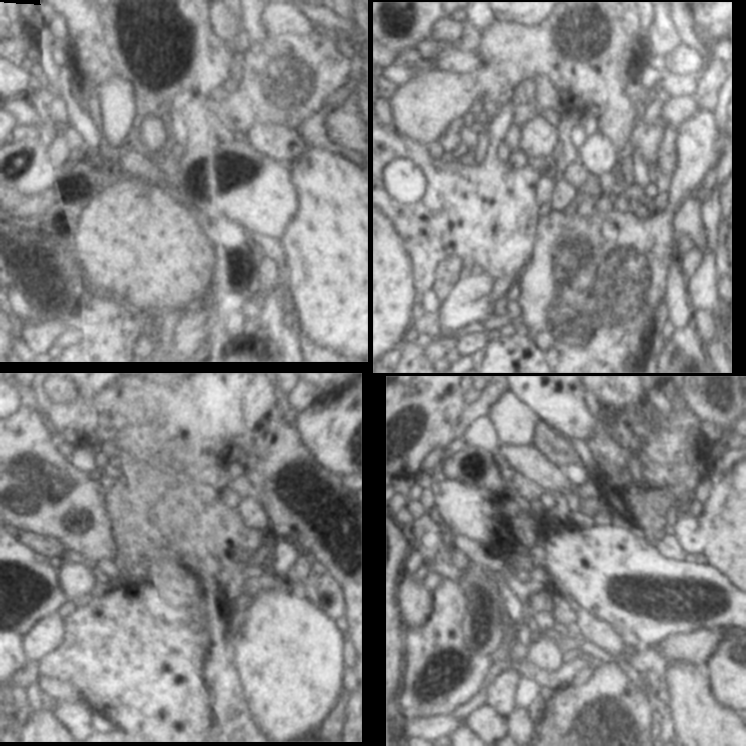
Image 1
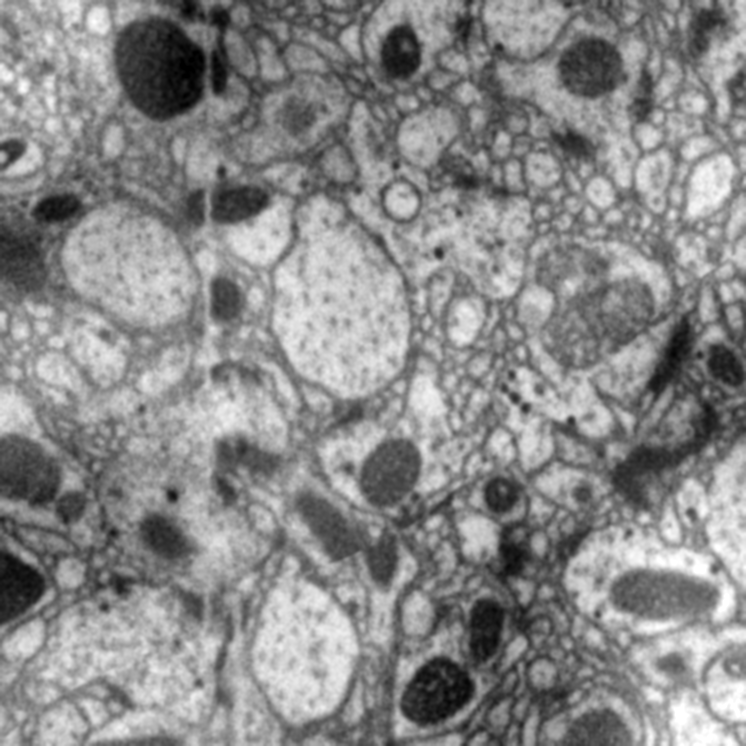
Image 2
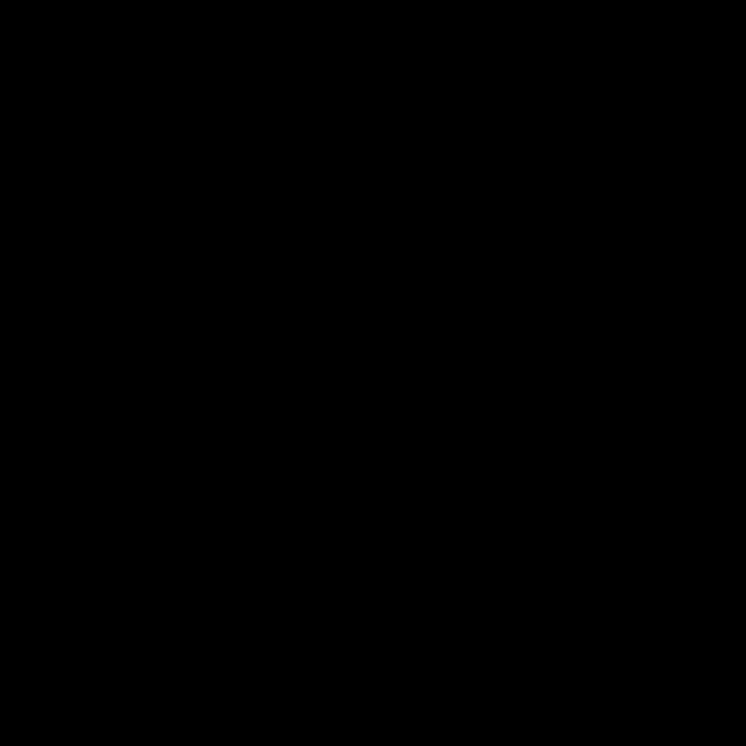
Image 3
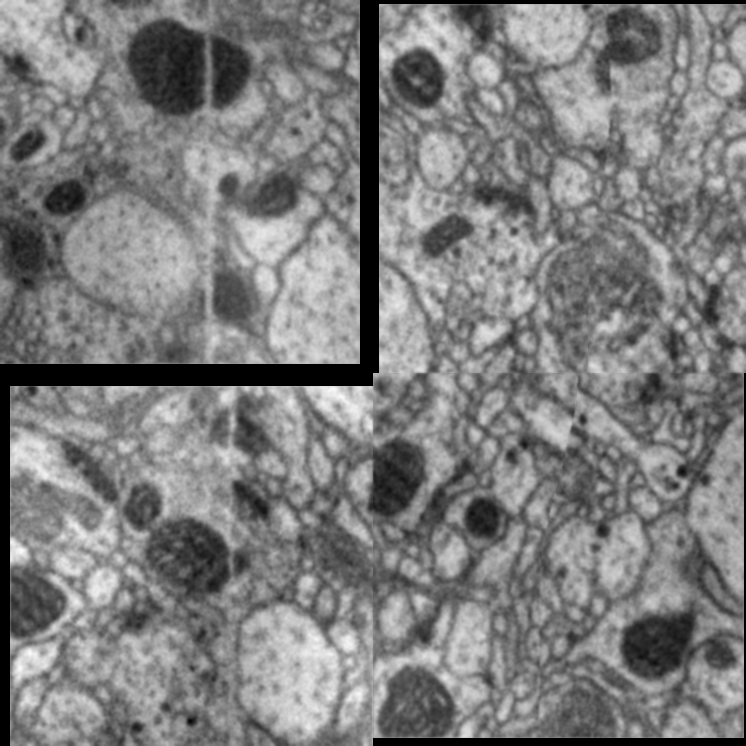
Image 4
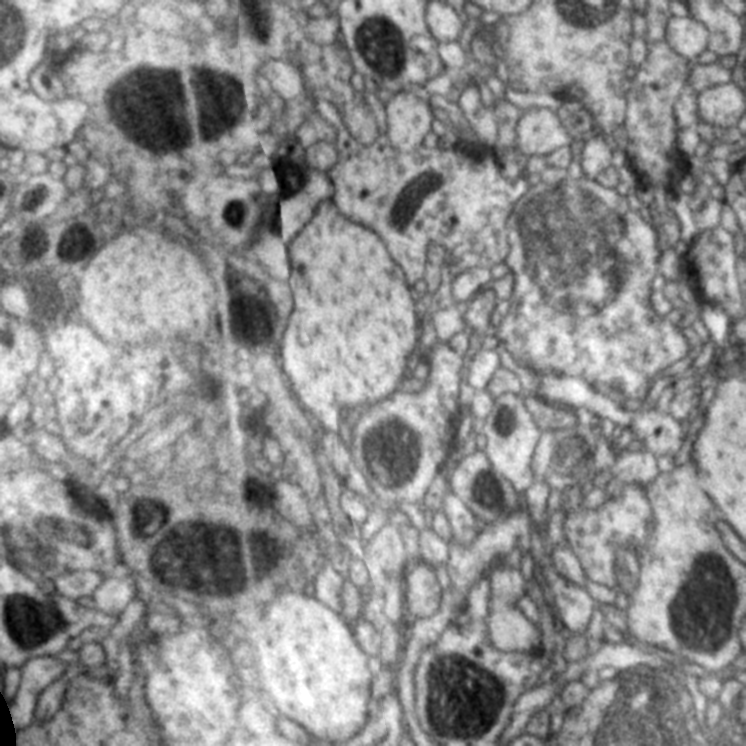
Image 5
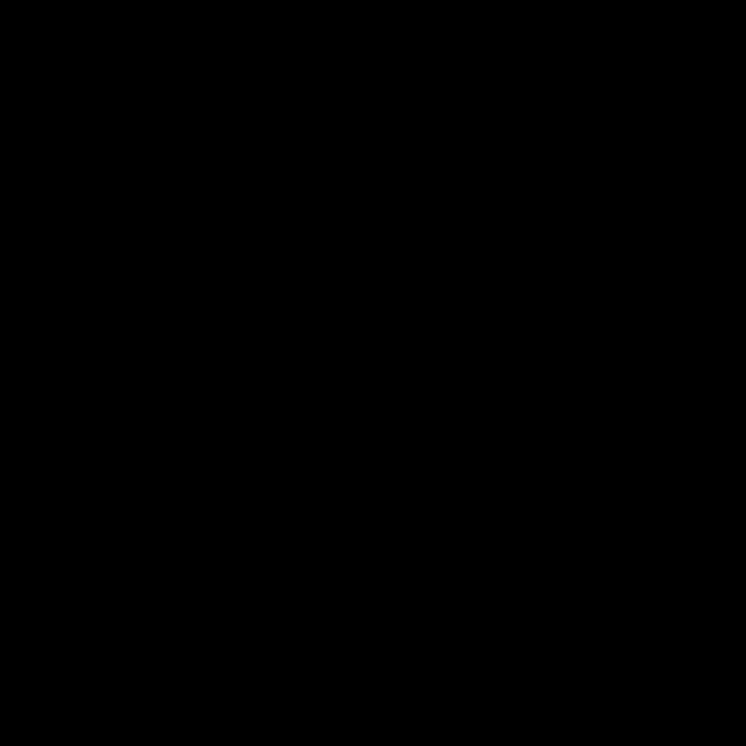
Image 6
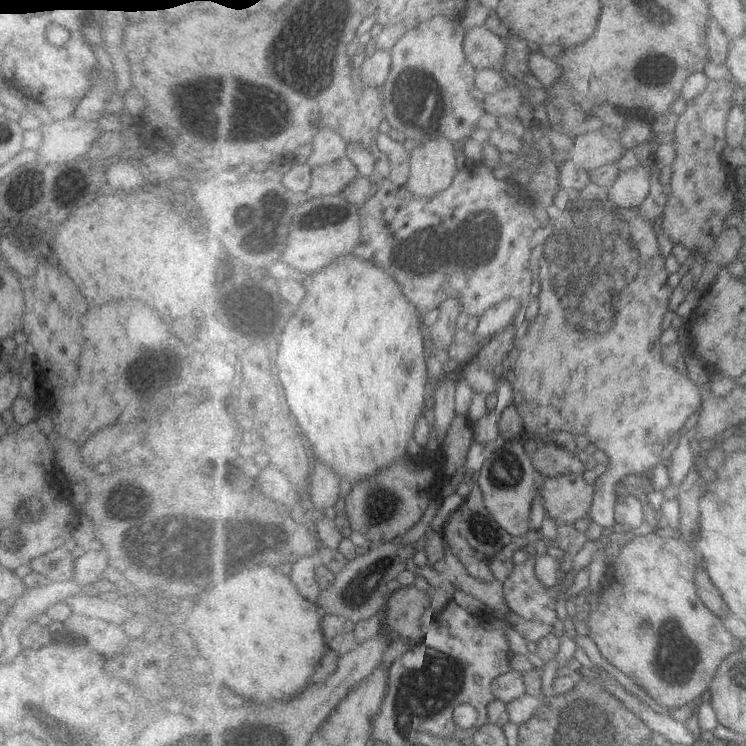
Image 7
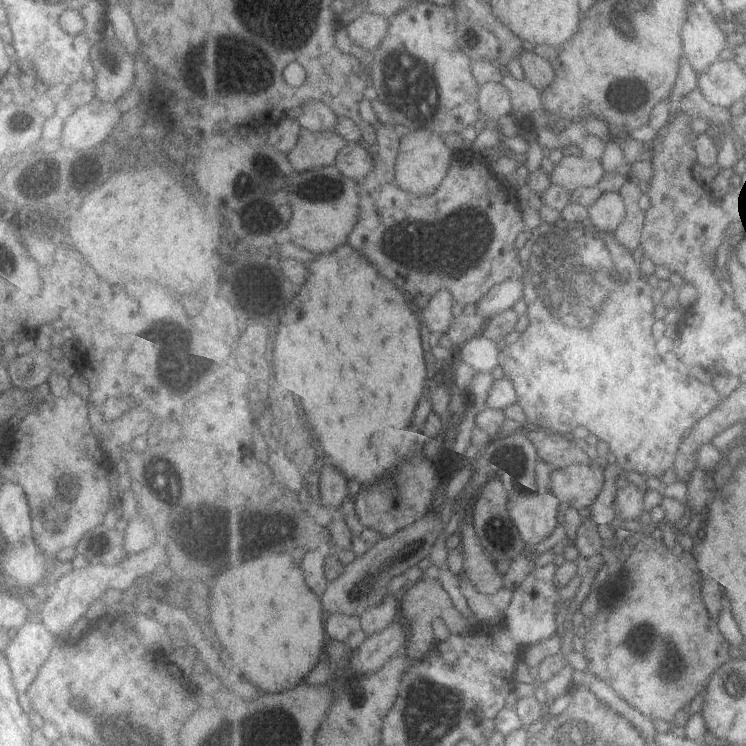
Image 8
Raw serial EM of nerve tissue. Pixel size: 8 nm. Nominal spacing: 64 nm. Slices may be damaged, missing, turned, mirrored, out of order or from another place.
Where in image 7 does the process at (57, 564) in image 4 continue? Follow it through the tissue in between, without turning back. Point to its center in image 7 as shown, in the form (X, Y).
(57, 563)

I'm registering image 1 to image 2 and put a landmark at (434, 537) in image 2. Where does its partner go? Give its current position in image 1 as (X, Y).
(412, 514)

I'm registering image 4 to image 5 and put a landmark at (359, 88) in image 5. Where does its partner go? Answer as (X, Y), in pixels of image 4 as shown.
(390, 127)

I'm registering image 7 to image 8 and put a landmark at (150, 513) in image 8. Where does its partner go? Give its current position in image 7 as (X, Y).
(116, 535)

